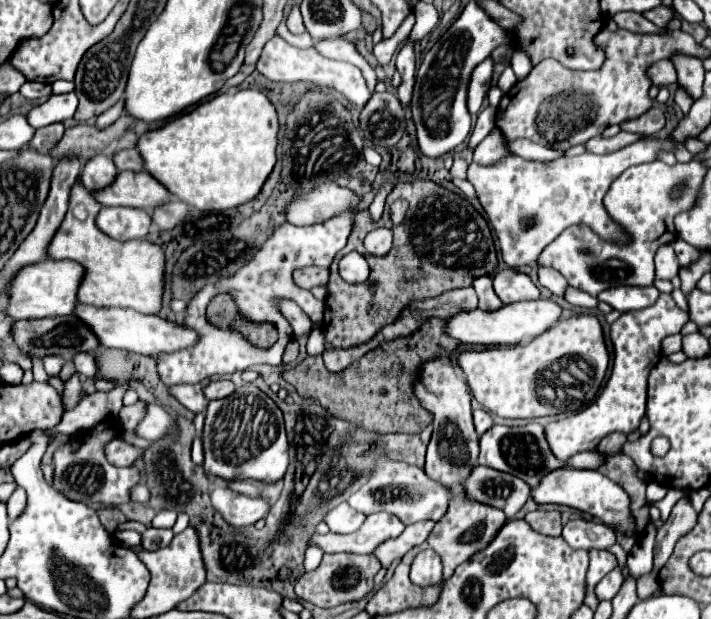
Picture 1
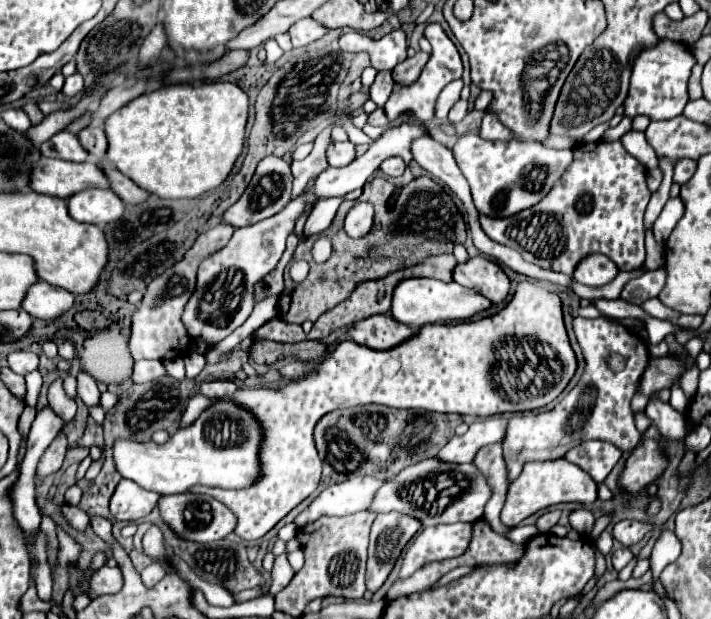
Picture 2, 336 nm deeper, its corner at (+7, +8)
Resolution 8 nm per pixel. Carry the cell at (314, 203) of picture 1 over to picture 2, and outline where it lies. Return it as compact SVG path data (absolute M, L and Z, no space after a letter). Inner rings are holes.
M267 156L259 162L251 184L247 186L243 196L225 212L223 220L233 226L249 226L249 224L261 222L269 216L275 216L289 204L291 190L293 190L293 174L291 174L289 162L283 158L277 158L277 156Z

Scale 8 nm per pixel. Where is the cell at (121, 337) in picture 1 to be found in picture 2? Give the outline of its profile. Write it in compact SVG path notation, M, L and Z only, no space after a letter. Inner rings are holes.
M39 280L37 284L33 284L33 288L29 288L21 308L29 312L33 318L57 320L59 316L69 312L73 304L75 304L75 294Z

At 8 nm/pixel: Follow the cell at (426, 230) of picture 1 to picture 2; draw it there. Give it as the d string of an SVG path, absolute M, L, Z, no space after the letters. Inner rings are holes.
M419 176L411 180L407 186L401 188L399 198L393 200L391 196L397 190L395 184L391 184L385 178L373 178L363 186L363 194L359 200L371 202L375 206L375 224L371 232L361 240L351 240L343 230L343 220L347 210L355 204L345 200L345 206L339 208L333 226L327 228L325 236L333 242L331 258L323 264L317 264L311 256L313 240L307 238L303 244L295 250L295 260L309 262L311 270L309 276L303 282L293 282L291 276L285 276L285 290L279 296L279 318L293 324L303 324L305 320L315 322L323 312L329 308L335 308L341 304L341 300L347 300L357 284L363 280L377 280L389 272L409 268L413 264L419 264L421 260L453 252L455 244L463 244L467 238L467 224L451 196L433 182L427 176Z

